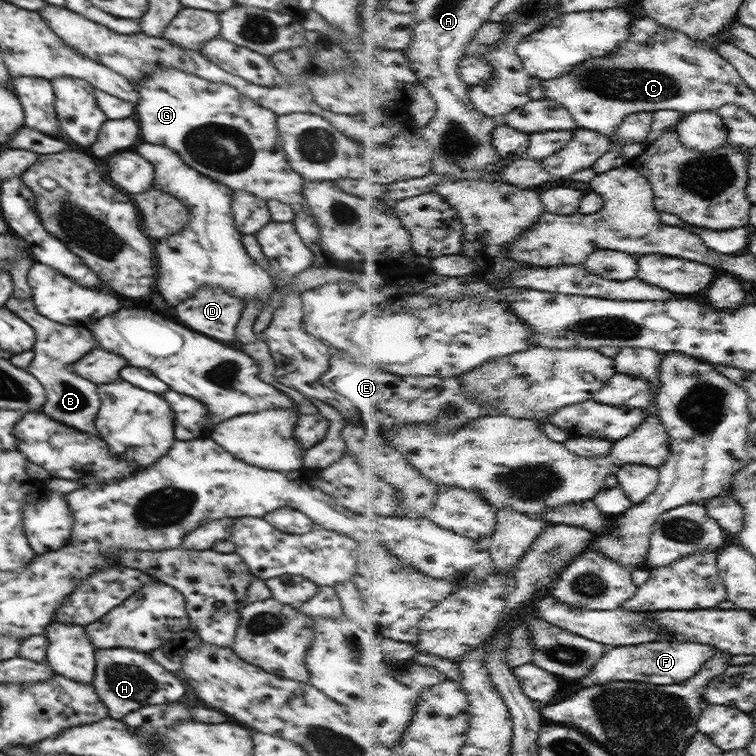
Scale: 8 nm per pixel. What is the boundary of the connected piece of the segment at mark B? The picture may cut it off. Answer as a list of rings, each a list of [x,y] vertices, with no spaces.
[[[11,296],[5,307],[36,330],[36,342],[33,346],[34,358],[26,369],[38,379],[46,391],[47,399],[40,408],[40,412],[80,432],[100,437],[93,423],[101,403],[97,393],[98,384],[78,376],[71,365],[96,346],[94,338],[92,338],[93,334],[86,328],[62,326],[62,324],[44,318],[42,314],[36,312],[32,298]]]

